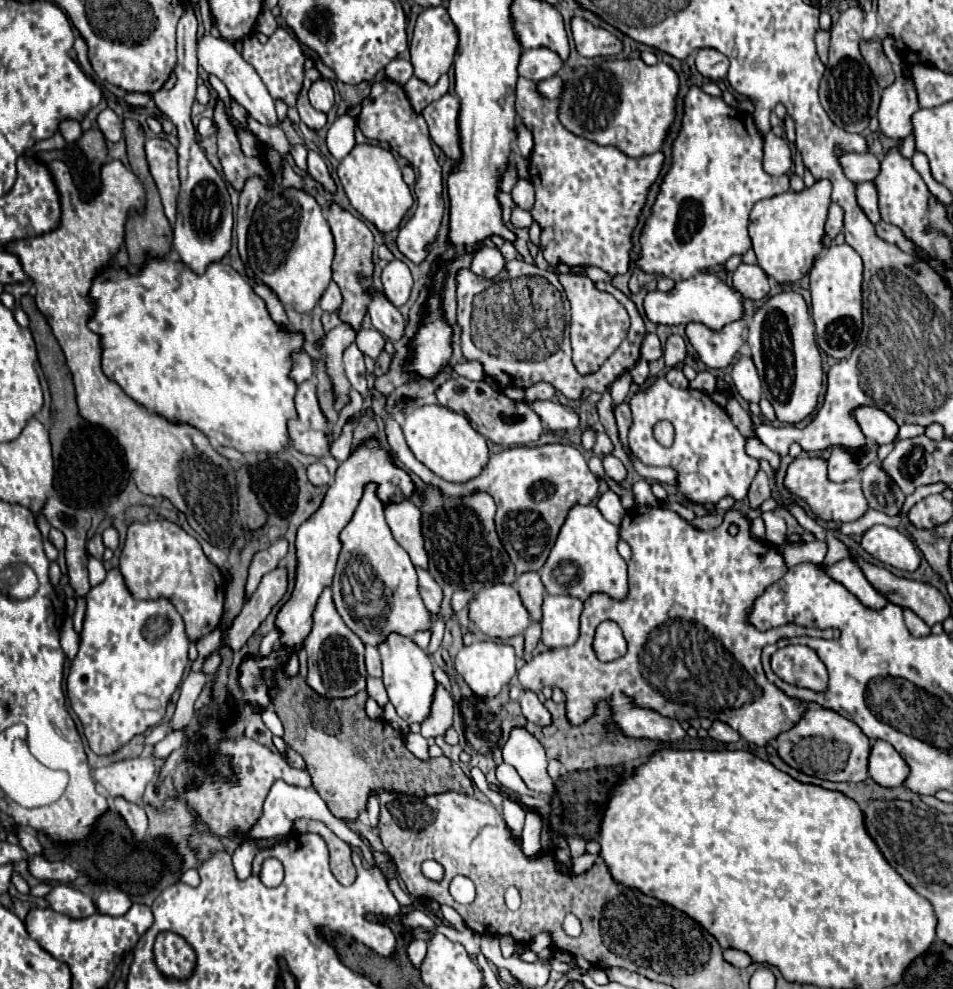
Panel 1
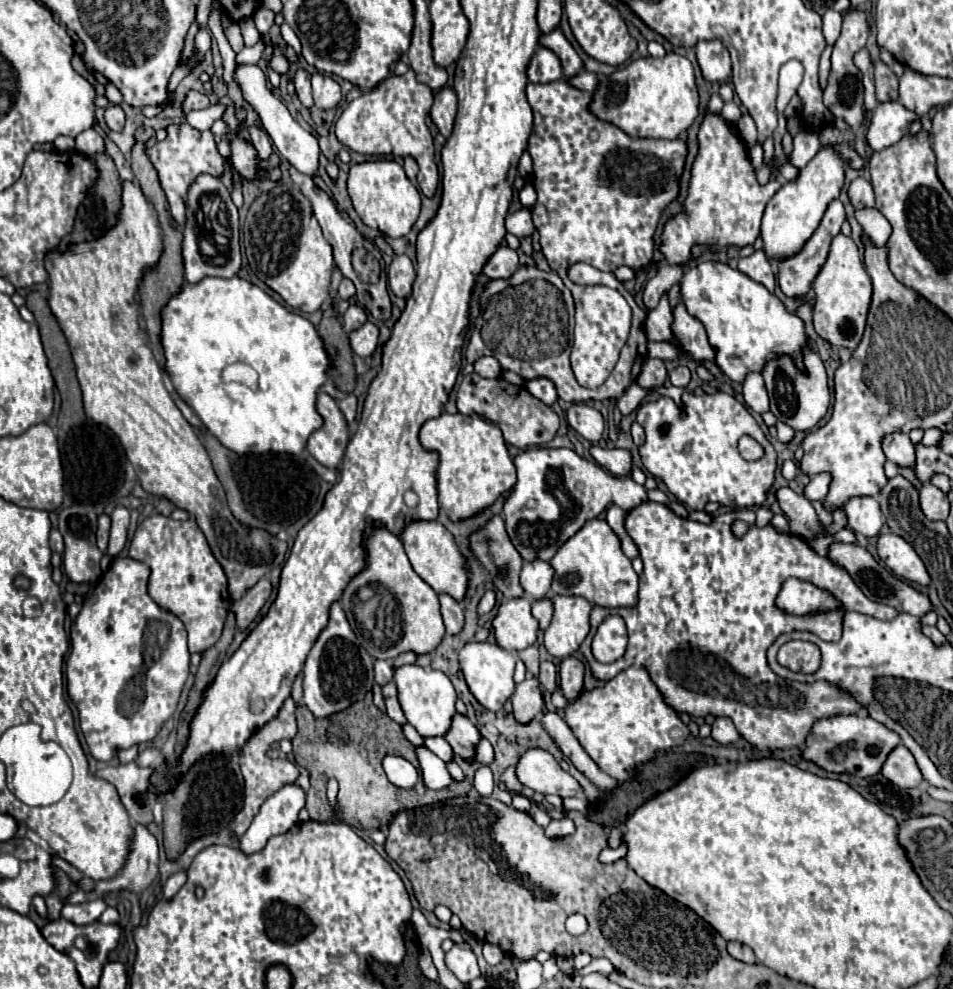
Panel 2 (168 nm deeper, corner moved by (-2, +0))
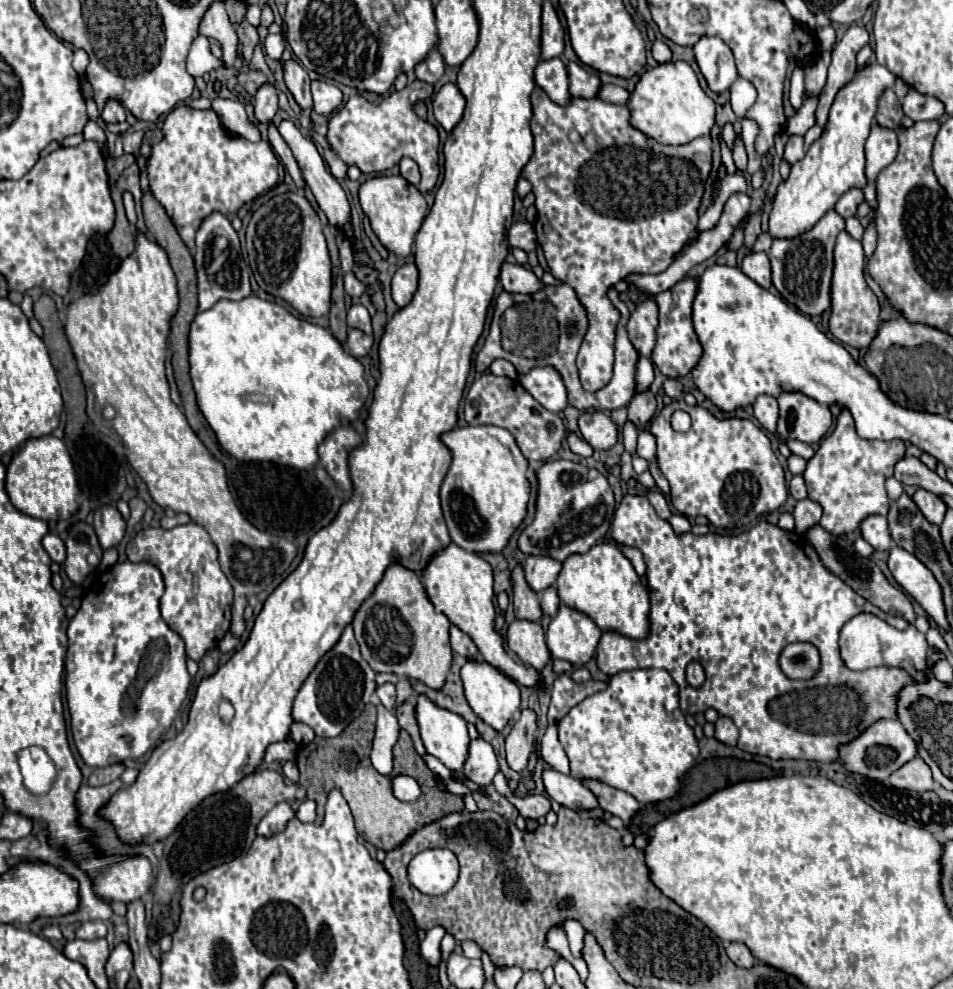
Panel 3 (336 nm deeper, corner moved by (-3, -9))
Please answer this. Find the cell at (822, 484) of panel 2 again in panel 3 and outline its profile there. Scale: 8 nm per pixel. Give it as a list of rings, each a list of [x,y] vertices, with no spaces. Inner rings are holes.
[[[805,498],[805,500],[797,502],[797,506],[793,510],[793,516],[795,516],[795,532],[805,534],[807,528],[813,528],[815,524],[819,524],[821,508],[813,500]]]

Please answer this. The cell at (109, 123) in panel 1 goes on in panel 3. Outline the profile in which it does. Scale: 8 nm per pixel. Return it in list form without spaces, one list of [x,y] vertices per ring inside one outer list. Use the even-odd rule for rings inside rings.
[[[107,100],[107,104],[101,110],[101,118],[107,124],[125,122],[125,114],[127,114],[127,108],[123,108],[123,104],[119,104],[119,100]]]

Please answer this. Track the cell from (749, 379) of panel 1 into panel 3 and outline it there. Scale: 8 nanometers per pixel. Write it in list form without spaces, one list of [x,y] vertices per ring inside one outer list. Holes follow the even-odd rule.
[[[759,396],[753,404],[755,410],[755,418],[761,422],[763,428],[767,428],[769,432],[775,432],[777,428],[777,420],[779,420],[779,404],[777,398],[773,396]]]

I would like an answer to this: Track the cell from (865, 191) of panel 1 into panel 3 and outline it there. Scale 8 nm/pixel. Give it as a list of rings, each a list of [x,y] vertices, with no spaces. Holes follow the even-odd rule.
[[[851,188],[849,192],[845,192],[845,194],[837,200],[837,204],[835,204],[833,210],[835,210],[839,216],[843,216],[843,218],[851,218],[851,216],[855,216],[855,210],[857,210],[859,202],[863,202],[863,192],[861,192],[859,188]]]

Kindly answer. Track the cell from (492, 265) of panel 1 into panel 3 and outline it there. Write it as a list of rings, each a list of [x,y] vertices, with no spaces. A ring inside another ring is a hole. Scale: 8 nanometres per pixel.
[[[503,264],[499,280],[507,292],[519,292],[519,294],[535,294],[541,292],[545,286],[533,274],[533,270],[523,268],[519,264]]]

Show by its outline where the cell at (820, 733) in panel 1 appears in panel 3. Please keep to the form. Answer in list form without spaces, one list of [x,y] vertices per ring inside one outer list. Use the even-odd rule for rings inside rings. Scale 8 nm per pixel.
[[[877,720],[857,740],[839,746],[839,754],[841,754],[843,764],[851,772],[859,772],[873,780],[885,780],[895,770],[899,770],[903,764],[913,760],[917,756],[917,748],[915,748],[915,740],[911,740],[911,736],[907,736],[907,732],[899,724],[899,720]]]

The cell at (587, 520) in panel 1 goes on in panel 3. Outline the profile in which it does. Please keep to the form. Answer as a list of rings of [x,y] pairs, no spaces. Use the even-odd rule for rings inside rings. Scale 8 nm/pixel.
[[[599,542],[587,554],[569,556],[557,578],[557,592],[563,604],[591,616],[603,632],[611,630],[633,640],[649,636],[649,594],[615,544]]]

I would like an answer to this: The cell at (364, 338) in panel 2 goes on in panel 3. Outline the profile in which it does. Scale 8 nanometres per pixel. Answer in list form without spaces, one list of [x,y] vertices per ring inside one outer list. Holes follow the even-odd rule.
[[[349,328],[347,342],[345,342],[345,348],[347,348],[349,354],[361,358],[371,350],[371,346],[373,346],[373,336],[369,336],[369,334],[365,334],[357,328]]]

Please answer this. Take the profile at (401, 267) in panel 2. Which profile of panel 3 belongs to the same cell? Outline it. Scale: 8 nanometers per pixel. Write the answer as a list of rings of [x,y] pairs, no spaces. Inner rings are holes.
[[[405,264],[395,272],[395,276],[391,280],[391,292],[393,292],[395,304],[399,308],[407,306],[411,302],[415,290],[417,290],[417,268],[415,268],[415,264]]]

